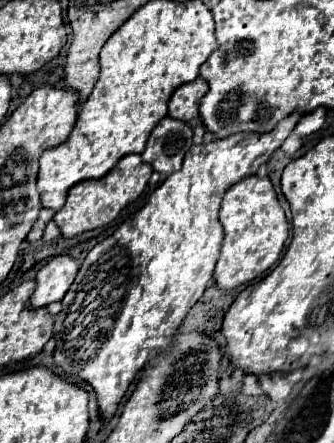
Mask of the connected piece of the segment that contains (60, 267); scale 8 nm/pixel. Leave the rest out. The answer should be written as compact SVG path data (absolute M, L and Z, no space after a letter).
M60 254L50 258L48 264L44 264L36 274L36 290L30 298L32 306L48 306L50 302L62 300L68 292L70 284L74 282L78 274L80 262L68 254Z

